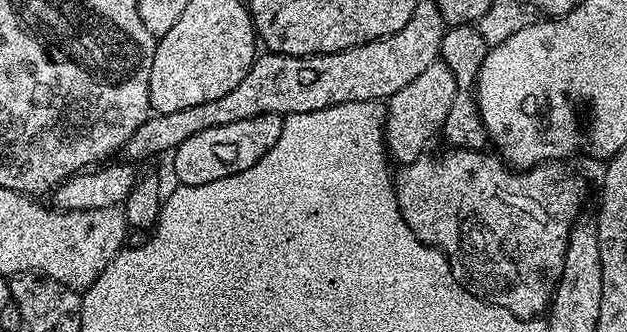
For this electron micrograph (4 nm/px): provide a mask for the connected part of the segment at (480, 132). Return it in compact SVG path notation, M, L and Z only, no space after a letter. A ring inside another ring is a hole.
M472 24L448 28L441 39L439 59L451 69L457 89L457 96L451 101L451 110L447 113L447 121L443 121L439 132L440 138L445 138L450 148L479 151L486 146L485 126L474 91L478 71L482 67L488 48L488 43L483 41L482 35Z

